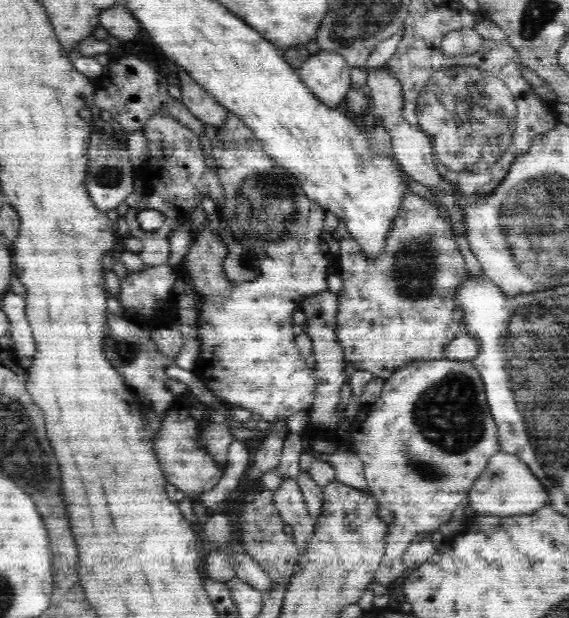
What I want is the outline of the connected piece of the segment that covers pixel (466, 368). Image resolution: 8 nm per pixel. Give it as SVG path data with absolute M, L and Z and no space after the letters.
M429 359L405 365L386 379L381 395L351 423L354 451L363 460L368 493L393 514L384 537L384 557L374 581L388 587L408 572L403 555L417 533L433 533L449 521L491 456L500 451L497 424L489 410L484 383L470 360Z

